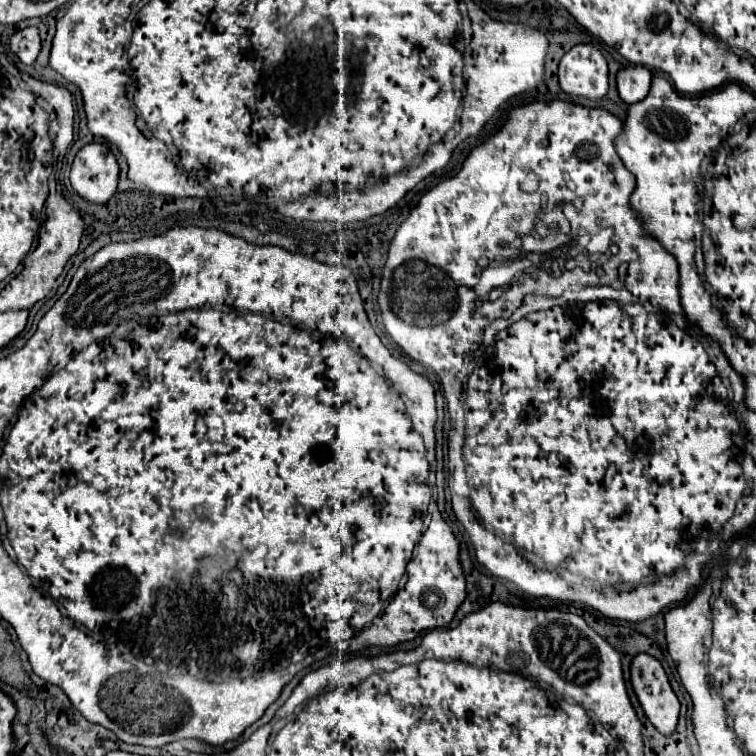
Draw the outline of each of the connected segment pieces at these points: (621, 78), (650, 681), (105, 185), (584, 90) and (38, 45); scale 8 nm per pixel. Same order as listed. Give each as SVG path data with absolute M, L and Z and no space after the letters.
M630 65L630 67L622 67L616 75L618 81L618 93L622 97L624 103L636 103L642 101L648 91L650 91L650 83L652 83L652 73L646 71L646 67L638 67L638 65Z
M646 653L636 655L630 665L630 683L646 717L660 733L670 735L678 723L680 701L668 683L662 663Z
M106 143L84 145L72 163L72 187L84 199L104 205L118 185L118 163Z
M592 45L572 47L560 59L558 79L568 95L600 99L608 93L608 63Z
M26 27L20 29L12 41L10 41L10 49L20 57L20 61L24 65L32 65L42 49L42 41L40 41L40 33L38 27Z

